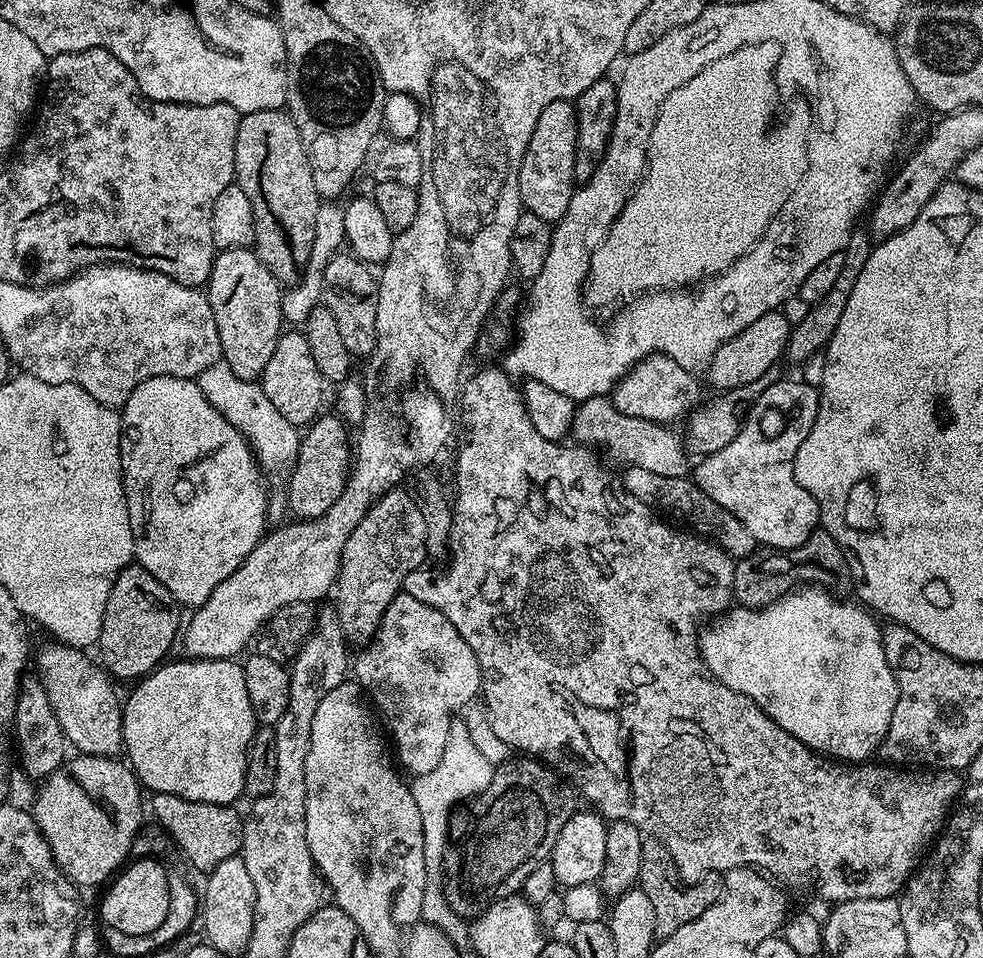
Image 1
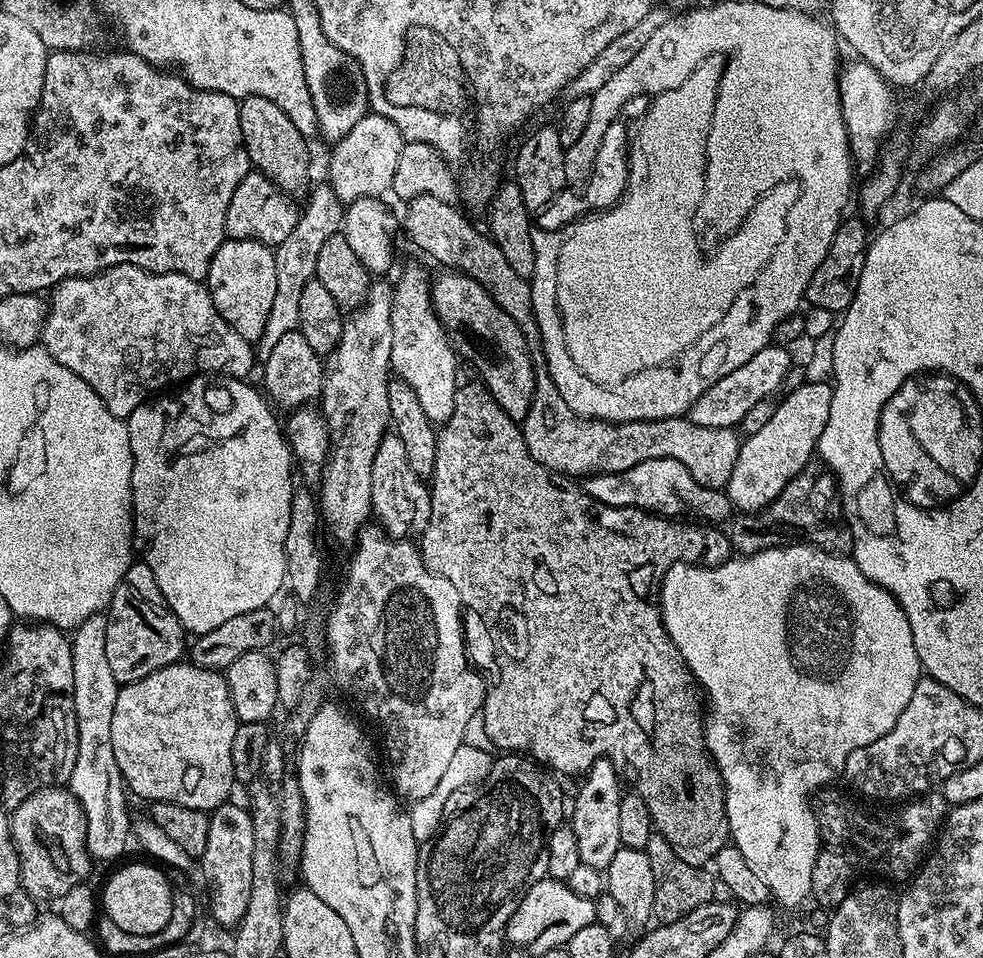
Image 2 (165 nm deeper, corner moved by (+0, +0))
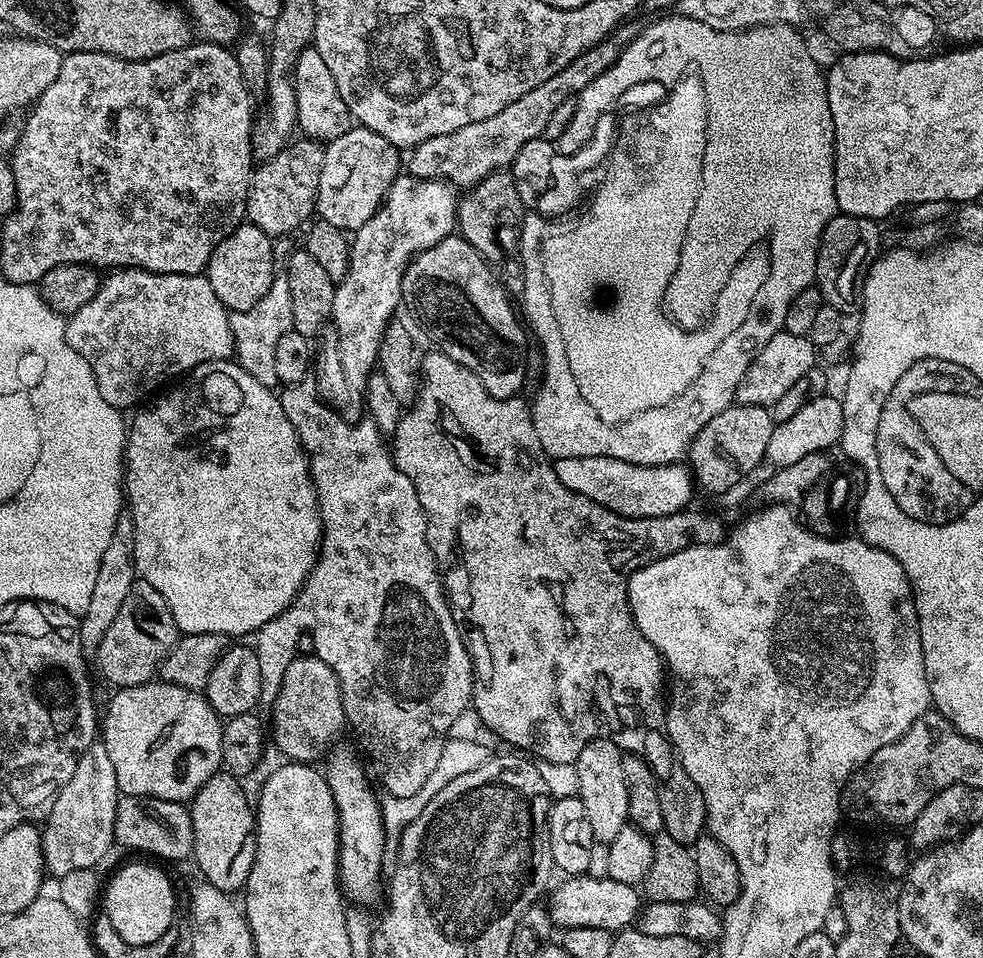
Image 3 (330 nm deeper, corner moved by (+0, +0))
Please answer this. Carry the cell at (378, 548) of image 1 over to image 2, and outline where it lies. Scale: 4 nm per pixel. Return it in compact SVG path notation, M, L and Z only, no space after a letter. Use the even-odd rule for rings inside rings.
M386 434L378 442L378 454L374 454L374 470L370 470L372 491L372 513L375 523L387 530L393 537L419 537L430 522L432 493L429 485L406 462L406 442L395 434Z

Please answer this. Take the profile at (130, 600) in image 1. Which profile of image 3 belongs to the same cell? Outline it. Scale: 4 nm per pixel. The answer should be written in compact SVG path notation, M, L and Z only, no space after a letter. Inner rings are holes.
M137 579L130 586L130 592L126 594L126 602L122 602L122 610L110 622L110 630L102 638L102 642L96 648L94 659L100 667L100 672L116 684L117 689L133 688L139 684L147 684L157 675L160 663L170 654L178 639L178 629L168 604L144 580Z

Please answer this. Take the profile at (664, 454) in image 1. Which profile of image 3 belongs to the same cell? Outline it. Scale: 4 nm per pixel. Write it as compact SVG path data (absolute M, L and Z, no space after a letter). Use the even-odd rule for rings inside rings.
M733 403L731 408L722 410L722 414L714 414L710 422L695 429L696 437L688 448L688 456L692 459L691 471L706 487L727 489L729 484L728 476L724 473L724 456L738 471L754 471L760 463L765 463L773 427L772 413L768 408Z

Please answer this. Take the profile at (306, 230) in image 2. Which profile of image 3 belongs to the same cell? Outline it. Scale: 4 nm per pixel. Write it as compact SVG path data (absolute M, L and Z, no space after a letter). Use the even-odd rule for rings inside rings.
M277 267L274 274L274 282L270 290L266 290L265 296L259 302L250 306L245 312L234 312L228 317L230 330L234 334L234 360L240 365L254 382L262 382L262 386L275 389L280 384L276 372L276 347L282 339L282 334L293 331L292 319L294 309L290 303L290 278L287 267Z

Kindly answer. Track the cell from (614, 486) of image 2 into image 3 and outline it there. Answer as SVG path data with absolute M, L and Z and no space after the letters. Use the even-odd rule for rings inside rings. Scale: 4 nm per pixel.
M613 454L611 456L562 458L555 461L554 467L558 482L562 482L562 486L574 490L574 494L582 494L587 500L594 501L595 504L600 504L604 508L609 508L612 512L617 512L620 516L665 516L666 514L685 511L691 505L688 503L692 500L694 476L685 465L685 469L683 468L683 463L665 464L657 462L657 464L652 465L640 463L644 462L633 462L631 459L621 458L619 455Z

